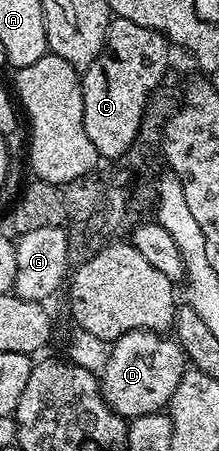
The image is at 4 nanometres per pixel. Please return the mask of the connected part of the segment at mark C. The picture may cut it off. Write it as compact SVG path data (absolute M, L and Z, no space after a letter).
M111 18L110 27L107 29L105 50L100 61L94 62L81 76L82 96L84 97L84 133L88 133L88 141L99 153L103 160L118 159L130 146L137 144L138 130L140 130L143 109L148 95L147 87L159 82L158 79L166 71L170 63L171 44L159 31L148 29L144 25L136 25L136 21Z

